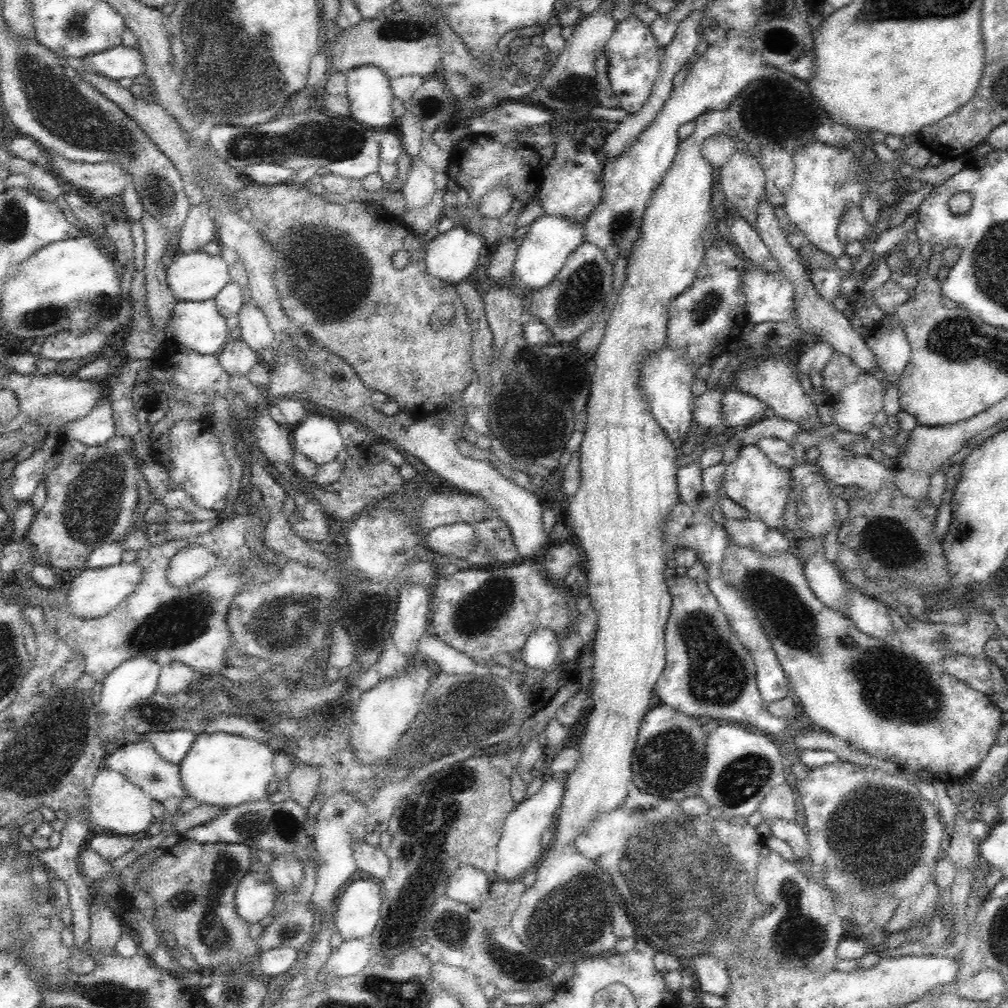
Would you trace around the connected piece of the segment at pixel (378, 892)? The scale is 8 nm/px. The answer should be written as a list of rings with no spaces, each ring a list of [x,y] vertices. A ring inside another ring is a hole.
[[[372,880],[353,881],[336,902],[335,930],[344,940],[368,940],[378,924],[383,901],[381,885]]]

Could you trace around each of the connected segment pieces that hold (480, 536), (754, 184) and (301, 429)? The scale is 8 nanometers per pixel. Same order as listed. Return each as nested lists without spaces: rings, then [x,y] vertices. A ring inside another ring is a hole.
[[[490,517],[472,524],[475,533],[475,546],[482,542],[488,546],[490,553],[500,562],[512,562],[517,558],[510,530],[502,518]]]
[[[738,146],[729,157],[728,162],[721,167],[720,184],[725,196],[726,212],[741,214],[748,224],[757,223],[758,202],[765,196],[765,174],[758,160],[742,152]]]
[[[306,416],[292,428],[291,441],[295,450],[313,460],[317,466],[336,460],[338,452],[345,448],[338,422],[326,416]]]

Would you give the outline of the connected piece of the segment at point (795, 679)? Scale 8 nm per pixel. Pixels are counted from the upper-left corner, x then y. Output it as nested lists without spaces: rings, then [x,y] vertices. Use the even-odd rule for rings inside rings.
[[[731,543],[728,551],[724,555],[721,572],[726,583],[734,587],[738,591],[738,595],[742,595],[742,599],[748,603],[748,607],[754,611],[754,615],[762,623],[762,627],[764,627],[766,635],[772,644],[772,649],[775,651],[776,659],[778,659],[782,670],[786,673],[791,692],[795,692],[798,696],[802,708],[810,716],[811,724],[816,724],[822,730],[828,730],[828,733],[838,736],[844,742],[857,746],[862,752],[870,754],[873,759],[891,761],[892,763],[896,763],[900,769],[911,766],[926,770],[932,774],[931,781],[941,781],[956,789],[956,784],[960,780],[969,780],[972,772],[978,768],[978,764],[986,758],[988,751],[994,745],[994,736],[998,734],[998,730],[1000,730],[1000,727],[1004,723],[1002,721],[1003,710],[985,693],[974,690],[968,683],[962,682],[948,674],[948,671],[944,668],[944,658],[948,658],[948,656],[957,653],[978,657],[984,656],[986,642],[992,638],[994,631],[998,628],[993,616],[988,612],[979,612],[973,609],[969,610],[969,617],[964,624],[933,623],[930,620],[919,618],[918,621],[913,623],[907,621],[906,628],[902,630],[892,630],[894,634],[888,634],[888,636],[882,636],[882,638],[875,638],[874,636],[868,636],[860,632],[856,628],[855,622],[844,615],[844,613],[838,612],[833,608],[828,608],[822,601],[818,600],[818,597],[808,585],[806,573],[804,573],[804,566],[805,559],[801,558],[800,554],[794,556],[794,554],[788,551],[782,552],[782,554],[773,554],[772,557],[768,557],[768,554],[763,554],[758,549],[742,547],[738,544]],[[940,640],[946,641],[944,647],[939,648],[938,644]]]

